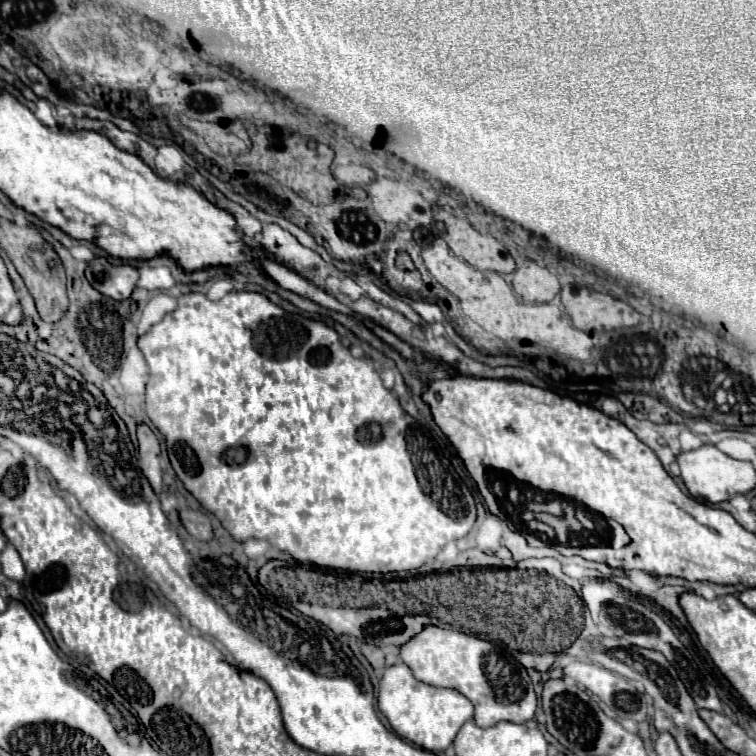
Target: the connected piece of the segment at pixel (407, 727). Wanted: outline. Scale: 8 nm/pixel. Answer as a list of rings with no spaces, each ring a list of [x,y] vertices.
[[[404,662],[386,668],[380,680],[378,708],[388,718],[390,726],[398,736],[430,752],[446,750],[454,742],[454,736],[458,734],[460,726],[474,716],[474,706],[466,696],[452,688],[434,688],[424,682],[418,682]]]

